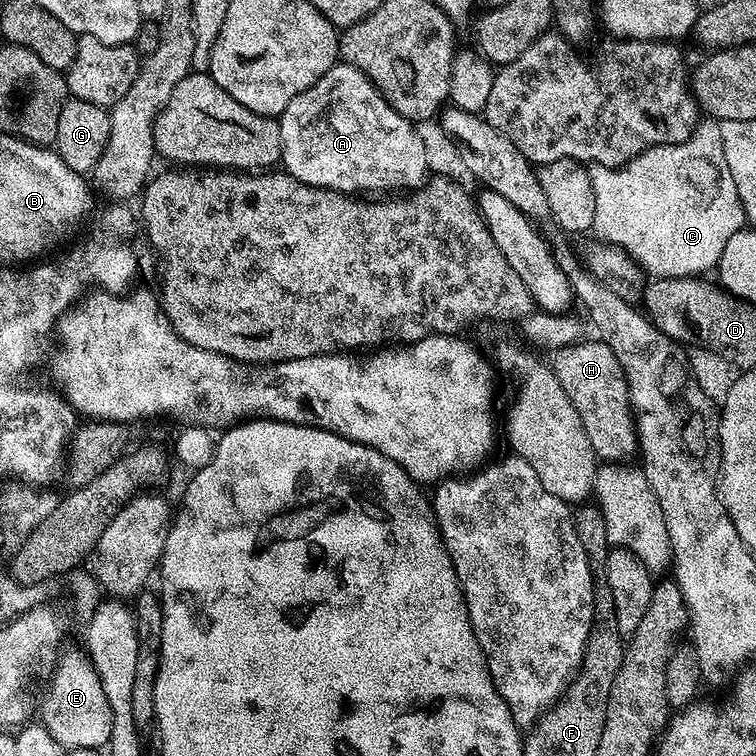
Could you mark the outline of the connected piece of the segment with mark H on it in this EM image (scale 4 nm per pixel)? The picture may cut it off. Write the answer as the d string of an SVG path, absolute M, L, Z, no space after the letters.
M579 342L560 348L551 353L550 367L552 373L562 382L566 398L574 402L582 426L586 426L586 435L590 437L590 446L597 461L628 462L638 452L636 417L632 411L632 402L628 393L628 383L618 358L610 346L593 342Z

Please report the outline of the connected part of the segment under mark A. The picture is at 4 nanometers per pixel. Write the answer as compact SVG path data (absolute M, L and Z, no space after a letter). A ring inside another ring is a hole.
M337 62L333 68L326 70L326 74L322 74L322 78L318 78L318 82L314 82L314 86L310 86L302 94L298 94L298 98L294 98L290 102L290 106L286 106L286 110L278 119L282 130L282 154L280 157L283 171L293 176L298 182L308 184L312 188L325 188L331 192L345 194L360 194L356 192L400 192L396 194L404 194L407 193L404 192L407 188L423 189L429 179L430 171L426 162L426 151L422 138L416 132L416 124L402 114L398 114L398 110L392 108L387 98L372 85L372 80L366 74L359 72L352 64Z

